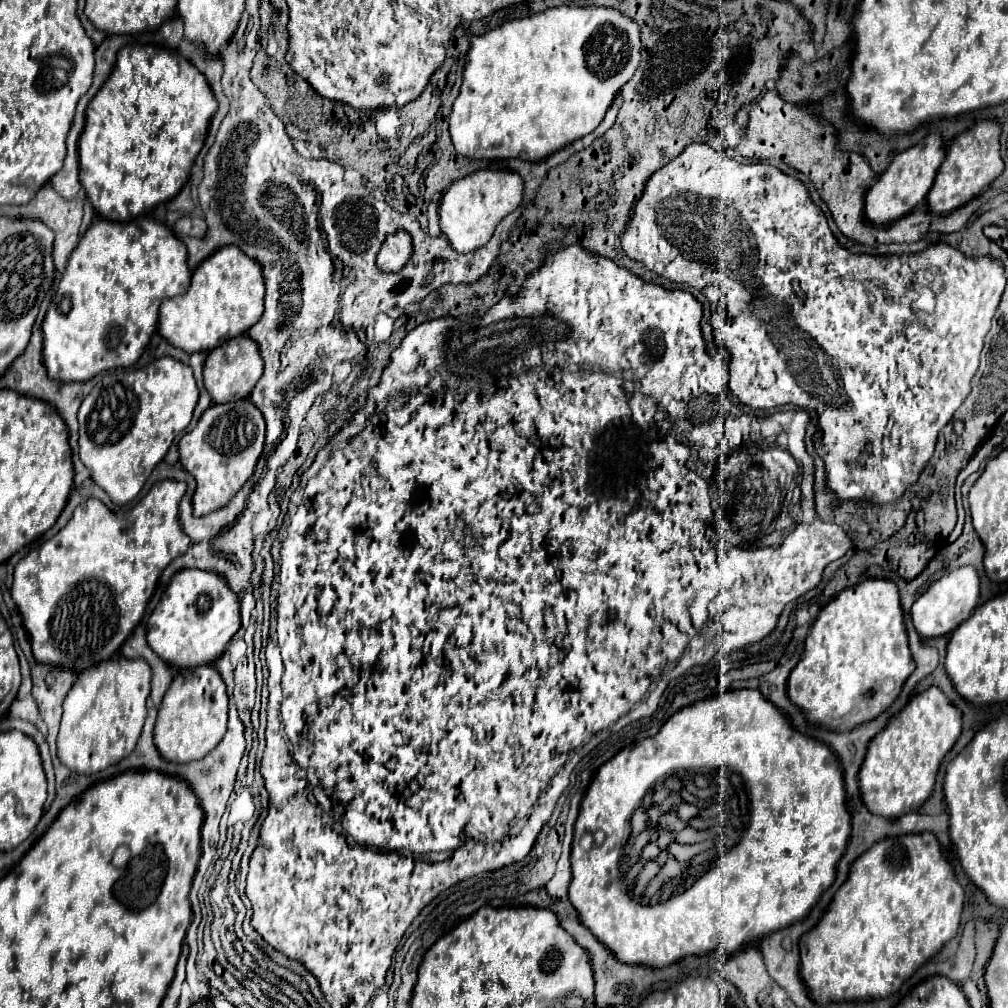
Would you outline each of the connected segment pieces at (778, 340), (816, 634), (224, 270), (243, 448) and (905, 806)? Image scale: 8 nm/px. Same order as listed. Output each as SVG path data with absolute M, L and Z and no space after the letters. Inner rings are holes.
M692 142L690 146L686 146L686 150L680 156L670 160L666 166L662 166L648 178L644 192L634 204L634 210L624 226L620 242L622 242L624 252L630 258L644 262L646 268L662 274L664 278L672 282L698 288L710 300L714 344L724 345L732 354L732 360L730 360L732 394L744 406L750 406L754 410L782 406L782 404L792 404L802 410L814 408L818 414L818 426L822 432L822 436L816 440L816 454L822 456L826 464L826 486L842 500L856 498L856 500L870 500L874 504L896 502L906 492L906 488L918 480L922 468L932 458L938 432L942 430L942 426L948 424L948 420L954 416L954 412L958 410L958 406L964 402L964 398L970 392L970 380L978 370L984 336L990 330L990 320L1006 288L1006 276L1004 276L1004 268L1000 260L992 260L988 256L968 258L960 250L942 242L932 244L924 252L918 252L918 254L902 254L902 256L850 254L846 248L838 246L828 226L828 220L824 218L824 212L812 202L808 188L800 180L784 174L776 166L740 164L728 158L724 152L702 142ZM922 288L932 292L934 310L914 308L914 302L920 298ZM828 340L840 342L840 344L834 344L830 354L828 354Z
M868 578L852 588L844 588L822 608L806 636L804 656L790 672L788 698L804 712L808 724L818 724L834 732L848 732L884 712L898 698L912 670L914 660L908 650L898 588L890 580Z
M222 246L196 268L196 272L192 274L190 288L182 296L174 296L162 302L158 332L172 346L184 352L210 352L218 348L218 344L224 344L226 340L232 340L234 336L248 332L248 328L262 316L262 312L264 312L264 278L260 264L248 258L238 246Z
M244 398L226 404L212 404L202 414L196 428L180 438L180 464L196 480L196 490L192 496L192 508L196 516L204 516L226 506L230 498L246 484L264 450L264 436L266 426L262 412Z
M936 686L914 696L868 744L866 760L858 774L860 794L866 808L884 818L898 818L918 810L932 794L940 762L958 740L960 728L960 710L954 708Z

